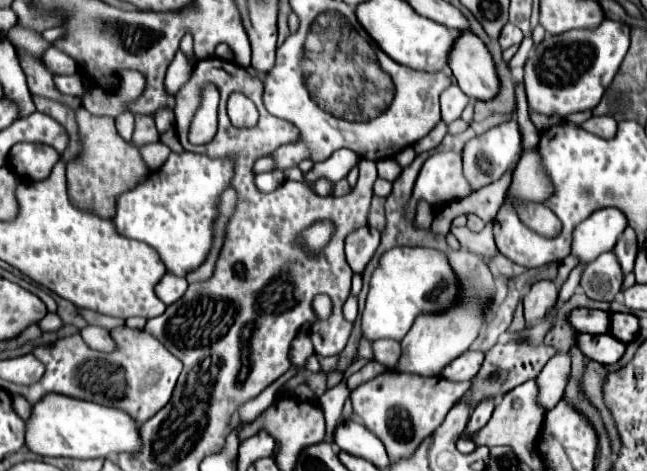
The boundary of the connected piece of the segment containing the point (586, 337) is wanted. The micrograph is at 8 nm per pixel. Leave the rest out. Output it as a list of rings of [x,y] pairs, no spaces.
[[[579,334],[579,348],[583,354],[601,364],[615,364],[625,354],[625,344],[615,336],[593,336],[593,334]]]

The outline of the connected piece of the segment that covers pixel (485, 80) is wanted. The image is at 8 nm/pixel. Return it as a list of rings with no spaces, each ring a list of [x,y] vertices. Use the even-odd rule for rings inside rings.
[[[463,32],[455,42],[455,52],[451,54],[453,56],[449,68],[453,70],[459,88],[467,96],[489,102],[499,94],[501,82],[497,66],[483,40],[479,40],[471,32]]]

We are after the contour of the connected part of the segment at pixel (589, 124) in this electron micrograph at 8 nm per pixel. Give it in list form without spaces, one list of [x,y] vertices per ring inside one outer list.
[[[591,116],[581,126],[587,128],[589,132],[593,132],[593,134],[603,136],[603,138],[611,138],[617,132],[617,122],[611,116]]]

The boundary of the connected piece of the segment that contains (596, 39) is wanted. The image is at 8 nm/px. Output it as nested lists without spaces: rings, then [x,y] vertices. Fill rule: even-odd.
[[[603,20],[597,28],[569,30],[563,34],[549,34],[535,46],[525,62],[523,86],[527,92],[529,108],[543,116],[569,116],[573,112],[593,110],[607,86],[613,82],[627,50],[629,26],[623,22]]]

